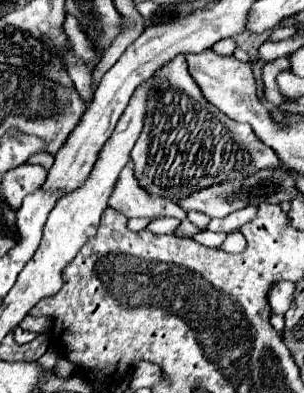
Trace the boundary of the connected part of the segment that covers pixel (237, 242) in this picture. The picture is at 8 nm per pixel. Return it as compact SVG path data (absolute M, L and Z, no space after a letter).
M240 231L230 233L220 248L228 253L241 252L246 246L246 240Z

